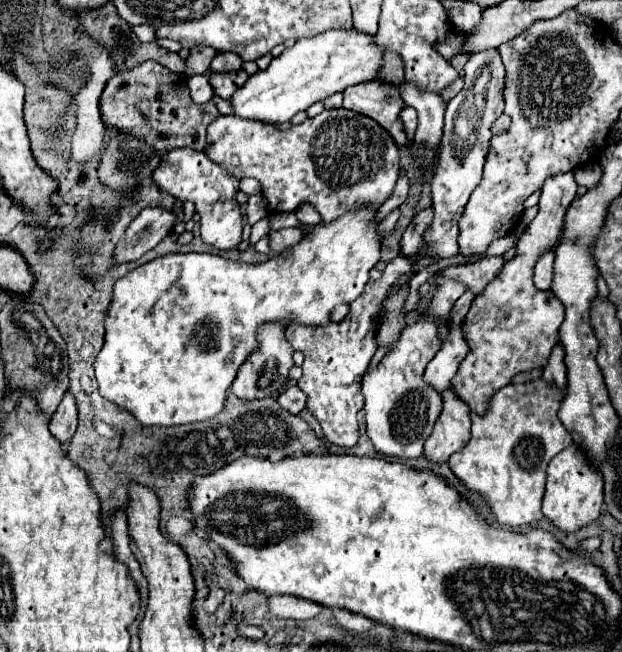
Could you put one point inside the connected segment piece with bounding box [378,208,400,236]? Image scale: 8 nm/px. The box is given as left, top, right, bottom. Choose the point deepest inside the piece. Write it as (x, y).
(387, 224)

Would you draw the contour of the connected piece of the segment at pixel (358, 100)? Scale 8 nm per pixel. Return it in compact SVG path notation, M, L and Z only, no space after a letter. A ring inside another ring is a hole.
M378 80L360 82L354 86L348 86L342 94L344 94L342 108L360 112L360 114L370 116L372 120L380 122L380 126L384 126L392 134L392 138L396 140L398 146L408 148L412 144L404 136L404 130L398 120L404 100L394 84L386 84L386 82L378 82Z

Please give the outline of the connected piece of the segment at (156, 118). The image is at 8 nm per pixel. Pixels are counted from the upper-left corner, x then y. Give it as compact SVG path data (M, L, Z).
M154 60L110 78L100 96L100 112L112 128L148 142L148 146L158 154L180 146L202 150L208 124L220 116L214 102L200 106L192 102L184 74L174 74Z

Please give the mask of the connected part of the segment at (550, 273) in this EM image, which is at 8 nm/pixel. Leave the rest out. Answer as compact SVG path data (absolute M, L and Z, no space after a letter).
M554 252L544 254L544 258L540 258L540 262L536 262L534 268L534 284L540 290L550 290L554 280Z

